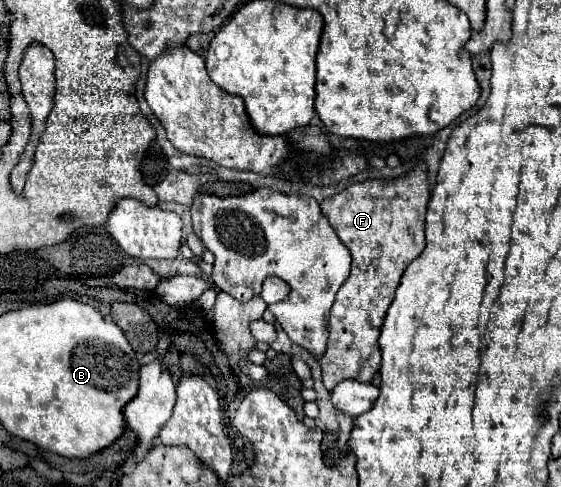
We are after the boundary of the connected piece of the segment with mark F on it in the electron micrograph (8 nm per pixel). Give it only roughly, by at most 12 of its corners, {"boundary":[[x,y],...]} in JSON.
{"boundary":[[425,164],[321,202],[351,252],[323,384],[379,372],[379,324],[425,248]]}

